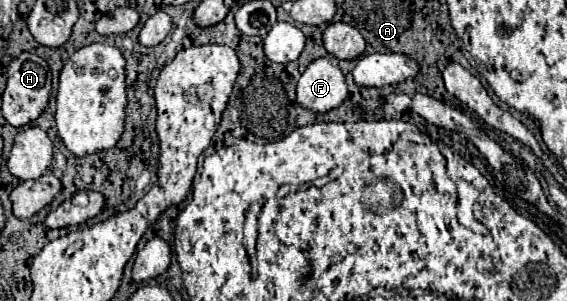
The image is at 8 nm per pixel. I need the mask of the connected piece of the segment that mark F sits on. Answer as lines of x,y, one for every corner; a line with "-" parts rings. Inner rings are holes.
318,58
308,64
296,86
298,102
312,112
326,112
340,106
348,96
348,86
342,70
328,58

